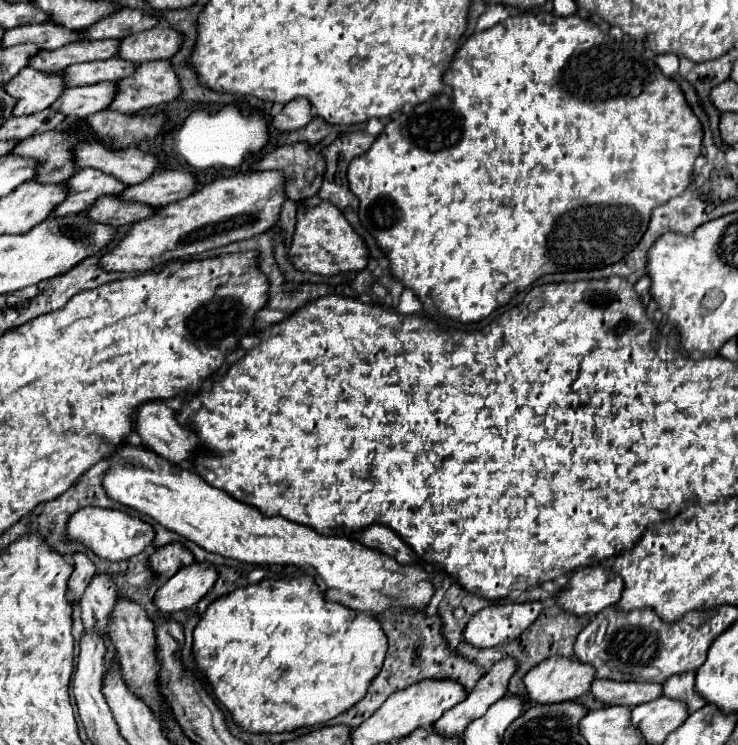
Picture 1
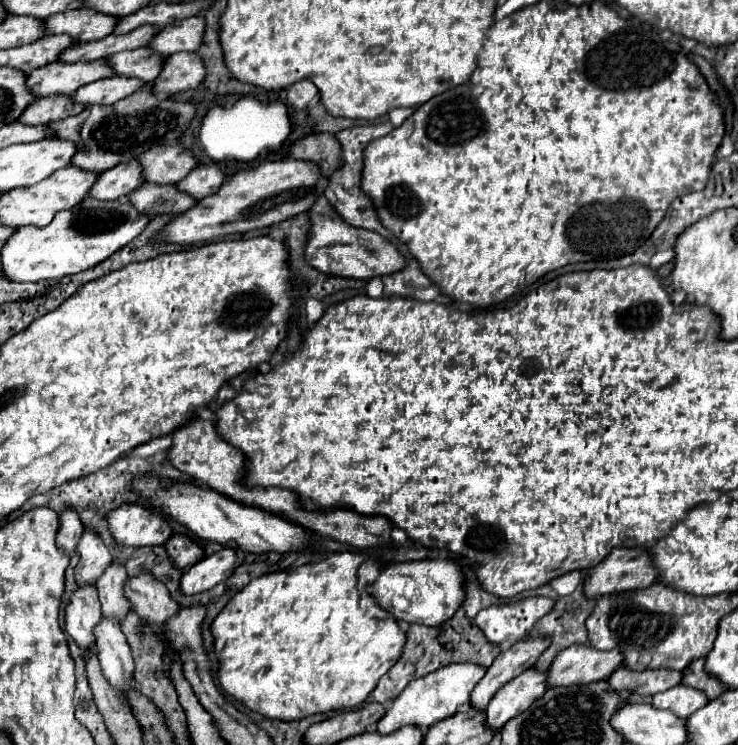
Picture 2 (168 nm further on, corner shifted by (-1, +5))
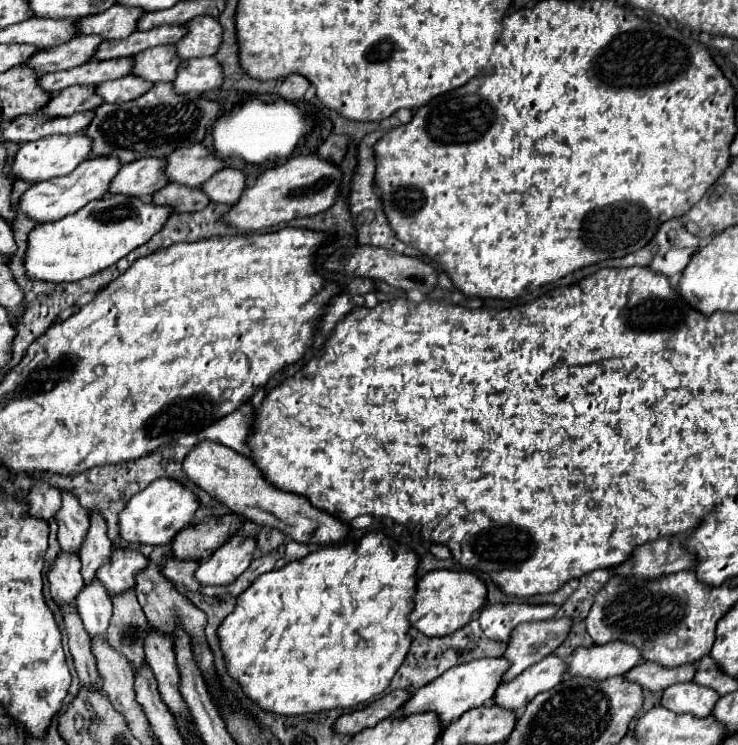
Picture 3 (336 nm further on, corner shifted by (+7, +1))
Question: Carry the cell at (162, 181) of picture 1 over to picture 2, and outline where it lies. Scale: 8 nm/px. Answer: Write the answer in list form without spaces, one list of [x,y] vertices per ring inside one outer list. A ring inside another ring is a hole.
[[[205,163],[195,167],[187,177],[183,177],[177,183],[177,189],[191,195],[193,199],[203,199],[205,195],[211,195],[213,191],[217,191],[217,187],[221,187],[225,175],[221,173],[221,169],[215,163]]]

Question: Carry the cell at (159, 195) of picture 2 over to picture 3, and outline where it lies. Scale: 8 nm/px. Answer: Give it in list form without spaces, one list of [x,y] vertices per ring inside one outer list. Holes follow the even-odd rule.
[[[169,183],[153,195],[155,203],[171,205],[175,211],[201,211],[209,205],[209,197],[199,187],[187,187],[181,183]]]

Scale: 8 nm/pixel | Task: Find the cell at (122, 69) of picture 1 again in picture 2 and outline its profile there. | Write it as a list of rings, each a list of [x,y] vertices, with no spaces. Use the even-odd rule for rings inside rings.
[[[141,47],[111,55],[107,57],[107,63],[115,75],[137,77],[147,83],[149,79],[157,77],[157,71],[161,71],[161,59],[161,55],[153,55],[153,51],[145,51],[145,47]]]

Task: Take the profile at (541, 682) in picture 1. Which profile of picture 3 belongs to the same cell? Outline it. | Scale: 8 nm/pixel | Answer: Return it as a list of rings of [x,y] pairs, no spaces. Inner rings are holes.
[[[611,641],[605,645],[581,647],[569,657],[567,673],[571,677],[591,677],[591,679],[609,679],[615,675],[629,673],[643,659],[641,651],[623,641]]]

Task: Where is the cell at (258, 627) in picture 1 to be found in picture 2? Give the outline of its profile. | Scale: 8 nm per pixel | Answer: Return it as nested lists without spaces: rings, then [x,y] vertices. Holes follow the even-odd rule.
[[[335,553],[327,561],[257,577],[221,609],[221,615],[211,623],[211,635],[219,659],[217,683],[225,695],[241,701],[253,713],[279,721],[299,721],[315,713],[351,709],[367,699],[377,681],[399,659],[405,633],[385,609],[361,603],[361,599],[367,599],[365,587],[369,587],[369,579],[381,563],[371,557],[357,567],[357,563],[343,563],[341,555],[357,561],[357,555]]]

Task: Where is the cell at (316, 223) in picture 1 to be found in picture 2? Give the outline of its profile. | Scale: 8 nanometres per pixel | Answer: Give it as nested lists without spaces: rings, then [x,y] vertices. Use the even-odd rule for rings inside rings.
[[[321,195],[309,209],[309,235],[305,245],[305,261],[321,273],[353,279],[373,279],[379,275],[395,273],[405,267],[405,259],[389,241],[385,241],[381,235],[373,231],[349,225],[335,211],[335,207],[329,203],[325,195]]]

